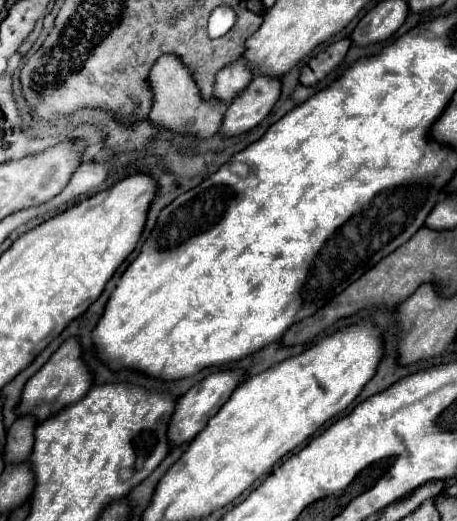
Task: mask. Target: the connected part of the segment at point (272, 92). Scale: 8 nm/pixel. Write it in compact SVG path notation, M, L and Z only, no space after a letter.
M263 75L253 77L247 89L229 103L217 133L223 137L235 137L249 131L269 115L271 107L279 99L279 93L281 81L273 81L273 77Z

